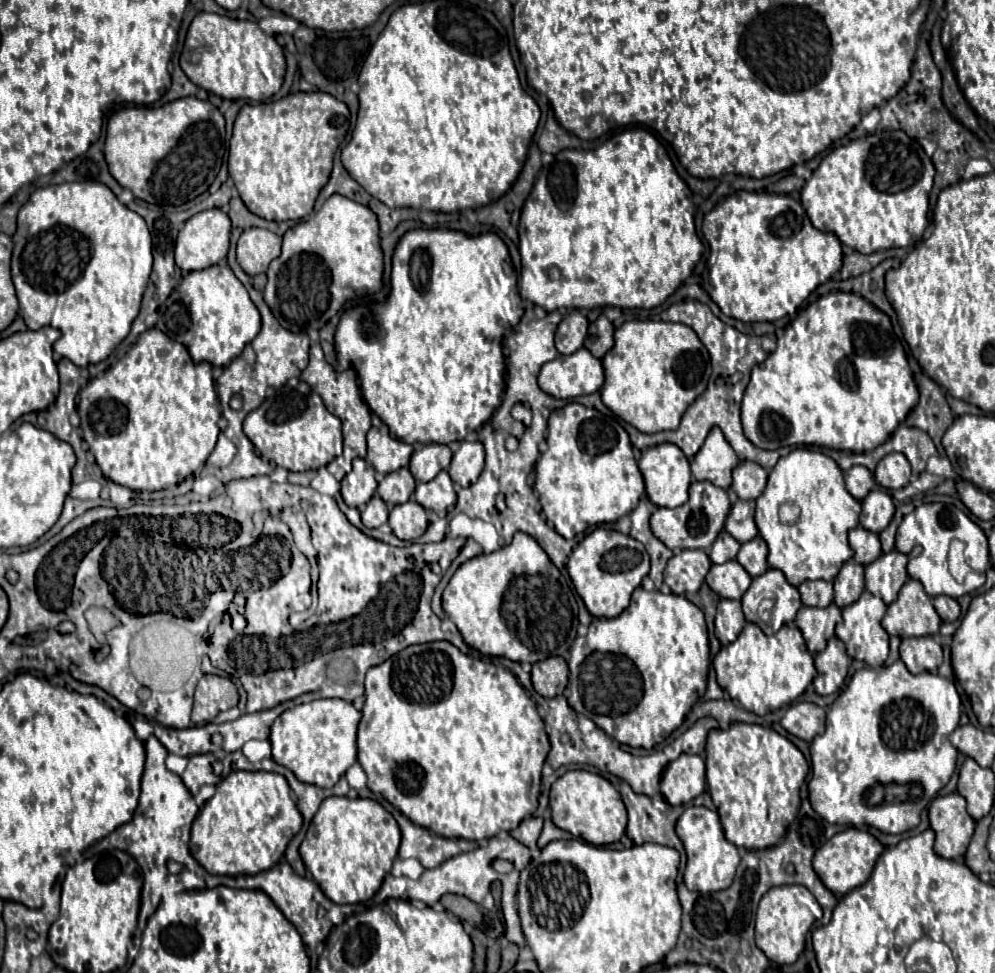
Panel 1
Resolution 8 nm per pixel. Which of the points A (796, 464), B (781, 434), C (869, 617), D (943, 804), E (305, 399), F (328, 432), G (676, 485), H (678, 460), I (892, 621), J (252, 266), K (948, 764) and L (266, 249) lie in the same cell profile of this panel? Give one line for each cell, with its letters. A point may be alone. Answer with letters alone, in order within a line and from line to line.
A
B
C
D
E F
G H
I
J L
K

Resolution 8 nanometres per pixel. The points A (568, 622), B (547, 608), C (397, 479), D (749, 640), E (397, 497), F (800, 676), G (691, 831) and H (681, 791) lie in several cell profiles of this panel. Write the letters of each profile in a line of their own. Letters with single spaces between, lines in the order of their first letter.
A B
C E
D F
G
H

